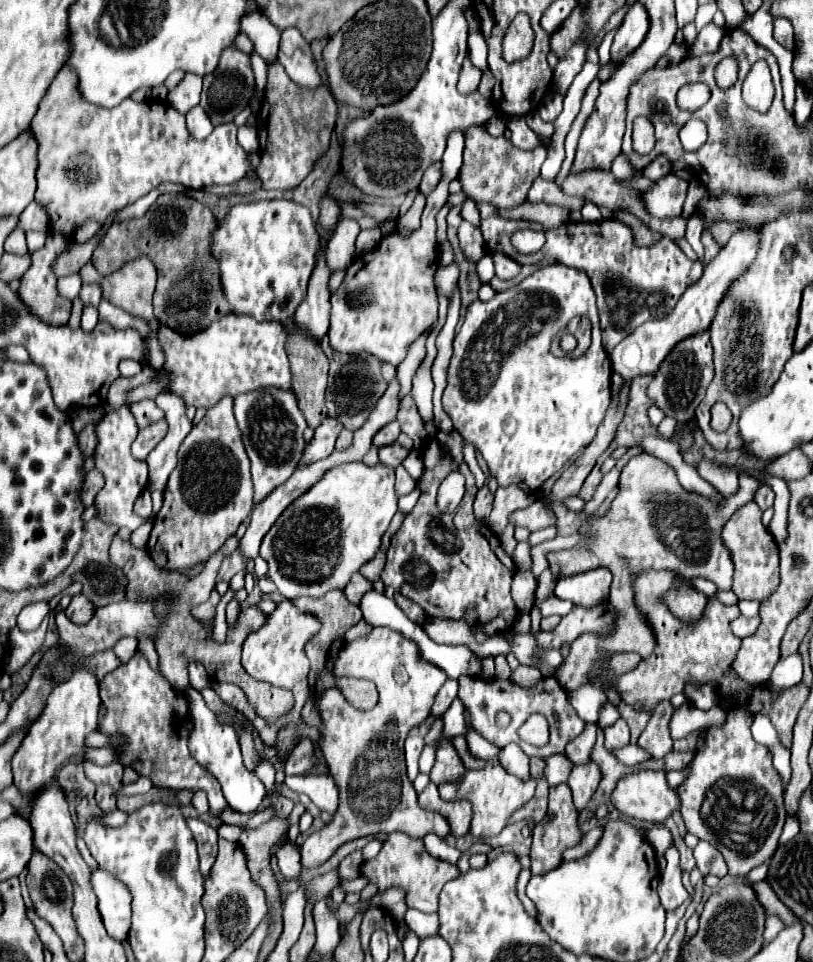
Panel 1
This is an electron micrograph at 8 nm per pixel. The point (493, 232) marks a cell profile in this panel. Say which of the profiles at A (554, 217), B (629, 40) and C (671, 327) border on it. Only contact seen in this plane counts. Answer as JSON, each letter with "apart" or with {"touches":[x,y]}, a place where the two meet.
{"A":{"touches":[523,220]},"B":"apart","C":{"touches":[658,317]}}

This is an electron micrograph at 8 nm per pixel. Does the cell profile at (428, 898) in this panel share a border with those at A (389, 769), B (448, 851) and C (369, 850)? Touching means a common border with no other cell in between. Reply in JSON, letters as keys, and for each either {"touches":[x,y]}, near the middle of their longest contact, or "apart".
{"A":{"touches":[404,833]},"B":{"touches":[435,856]},"C":{"touches":[376,854]}}

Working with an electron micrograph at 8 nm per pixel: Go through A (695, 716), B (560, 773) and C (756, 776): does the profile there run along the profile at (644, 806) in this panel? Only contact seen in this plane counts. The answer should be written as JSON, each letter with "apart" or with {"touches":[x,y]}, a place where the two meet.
{"A":"apart","B":"apart","C":{"touches":[679,798]}}

